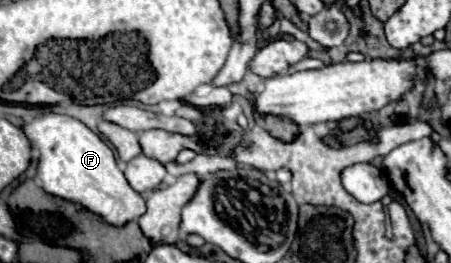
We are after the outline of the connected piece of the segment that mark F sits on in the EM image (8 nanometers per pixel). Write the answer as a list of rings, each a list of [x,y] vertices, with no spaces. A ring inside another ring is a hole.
[[[46,113],[32,119],[22,129],[32,147],[40,153],[38,179],[46,193],[86,207],[110,225],[126,225],[126,221],[136,221],[142,213],[146,213],[146,199],[130,189],[112,149],[82,121]]]

